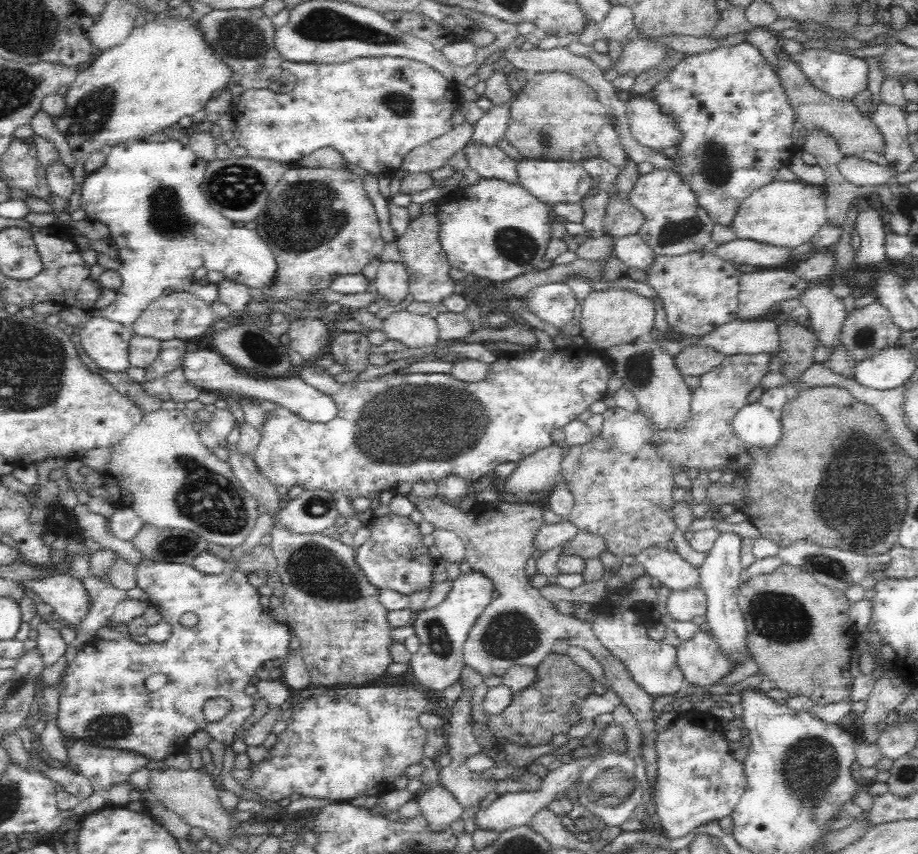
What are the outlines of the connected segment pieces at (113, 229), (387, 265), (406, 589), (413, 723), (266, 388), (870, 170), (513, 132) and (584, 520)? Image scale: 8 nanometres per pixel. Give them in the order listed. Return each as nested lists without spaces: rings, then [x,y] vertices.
[[[168,140],[168,142],[149,142],[149,141],[138,141],[138,142],[126,142],[120,145],[116,145],[106,151],[107,160],[101,168],[98,168],[96,172],[87,175],[80,186],[80,204],[82,210],[86,212],[86,218],[92,222],[102,222],[106,224],[110,229],[109,238],[112,239],[118,251],[120,252],[121,266],[117,270],[122,277],[121,287],[115,291],[116,299],[109,304],[106,308],[96,310],[92,309],[90,312],[92,316],[104,316],[107,319],[113,320],[114,322],[126,325],[130,328],[131,324],[138,320],[138,317],[144,312],[144,309],[159,296],[164,294],[163,290],[170,288],[170,290],[178,292],[178,290],[188,290],[192,280],[192,274],[200,266],[204,266],[207,270],[218,270],[222,272],[224,277],[228,280],[233,280],[238,284],[243,284],[249,289],[251,288],[270,288],[272,282],[274,282],[274,276],[276,276],[276,259],[269,245],[266,244],[262,238],[258,237],[257,230],[247,230],[244,227],[236,227],[231,220],[222,216],[217,210],[214,210],[210,206],[209,201],[205,199],[203,192],[201,191],[201,185],[208,167],[208,162],[201,160],[194,154],[188,145],[182,144],[179,141]]]
[[[382,261],[374,282],[377,292],[390,306],[399,305],[409,294],[409,274],[402,263]]]
[[[390,512],[383,517],[373,518],[366,527],[370,536],[355,550],[355,561],[375,588],[411,596],[414,592],[433,586],[432,568],[436,560],[430,557],[428,548],[423,545],[423,534],[418,524],[409,517]]]
[[[361,685],[358,687],[346,687],[346,686],[340,686],[340,687],[330,687],[326,688],[325,692],[321,695],[312,696],[308,699],[305,699],[302,701],[299,705],[297,705],[292,712],[292,720],[290,720],[290,724],[288,724],[288,727],[286,730],[284,730],[282,733],[277,735],[277,741],[272,745],[272,748],[269,748],[268,754],[265,756],[265,759],[262,759],[259,763],[252,763],[249,766],[249,769],[252,770],[251,776],[245,781],[245,784],[243,785],[244,790],[246,792],[252,792],[252,794],[256,794],[256,796],[260,796],[260,798],[264,798],[264,800],[270,800],[270,802],[279,802],[282,801],[283,798],[288,798],[288,796],[292,796],[292,794],[300,794],[302,797],[312,797],[312,798],[326,798],[326,800],[338,800],[339,802],[370,802],[374,799],[376,799],[377,796],[382,796],[383,794],[386,794],[390,789],[394,789],[395,786],[393,784],[394,780],[396,780],[398,777],[402,776],[404,774],[404,770],[411,764],[420,763],[421,759],[423,757],[423,746],[425,742],[425,732],[426,730],[420,726],[418,722],[418,718],[423,713],[429,713],[434,714],[435,708],[442,708],[438,707],[438,704],[434,704],[433,697],[430,695],[430,693],[425,692],[425,690],[422,690],[421,688],[416,689],[415,687],[396,687],[396,685],[392,685],[389,687],[385,687],[384,685]]]
[[[210,348],[188,351],[183,358],[182,370],[185,380],[196,389],[215,394],[226,394],[226,396],[232,396],[232,398],[246,397],[258,402],[263,400],[274,402],[274,404],[287,408],[295,415],[301,416],[302,420],[307,420],[310,423],[330,422],[337,413],[337,406],[335,406],[330,396],[326,396],[326,393],[310,387],[298,376],[260,378],[246,372],[240,373],[222,355]]]
[[[844,157],[839,163],[841,176],[854,186],[878,186],[886,184],[897,172],[894,167],[880,166],[870,160]]]
[[[538,72],[529,75],[511,105],[509,124],[504,134],[524,159],[571,161],[580,163],[600,156],[596,136],[606,124],[604,106],[593,88],[568,72]]]
[[[758,353],[753,355],[743,355],[735,354],[732,356],[725,355],[722,364],[719,364],[716,368],[706,372],[702,377],[700,377],[700,387],[692,392],[692,402],[690,402],[690,420],[686,422],[684,428],[678,428],[678,430],[660,430],[655,428],[649,420],[644,416],[640,410],[638,412],[628,412],[623,408],[608,408],[603,412],[603,425],[601,431],[594,435],[590,442],[582,444],[582,446],[574,446],[569,449],[561,450],[564,453],[562,456],[562,462],[560,465],[560,475],[564,480],[566,480],[566,488],[572,493],[574,499],[574,506],[571,510],[568,520],[574,523],[574,526],[578,527],[581,531],[589,532],[596,536],[600,536],[606,541],[606,548],[608,552],[619,556],[621,559],[624,556],[636,556],[640,554],[643,550],[650,548],[651,546],[661,546],[666,547],[668,540],[671,539],[672,533],[674,532],[676,525],[672,522],[672,507],[675,506],[676,502],[672,498],[673,490],[673,472],[672,468],[678,468],[686,472],[688,468],[706,469],[713,474],[714,470],[720,468],[722,464],[730,462],[734,459],[739,452],[746,451],[746,446],[743,444],[742,440],[738,438],[735,434],[733,427],[733,420],[736,416],[738,410],[740,410],[744,405],[747,404],[746,397],[752,390],[759,386],[761,379],[765,374],[768,374],[768,364],[770,364],[770,358],[772,358],[772,353]]]

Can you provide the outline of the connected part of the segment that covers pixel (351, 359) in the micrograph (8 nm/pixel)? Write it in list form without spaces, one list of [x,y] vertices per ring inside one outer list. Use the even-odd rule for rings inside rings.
[[[348,332],[333,338],[326,352],[333,354],[335,362],[344,364],[346,370],[362,372],[370,364],[368,361],[370,347],[366,334]]]

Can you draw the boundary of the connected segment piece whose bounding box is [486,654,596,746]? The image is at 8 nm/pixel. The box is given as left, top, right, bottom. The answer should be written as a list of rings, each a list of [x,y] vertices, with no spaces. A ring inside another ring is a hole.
[[[550,654],[537,666],[536,675],[538,675],[538,680],[526,690],[514,694],[512,702],[502,714],[490,716],[487,719],[488,729],[498,741],[510,741],[520,746],[548,745],[553,736],[566,734],[572,725],[580,722],[582,701],[592,693],[592,688],[596,683],[592,675],[574,663],[572,658],[560,654]]]

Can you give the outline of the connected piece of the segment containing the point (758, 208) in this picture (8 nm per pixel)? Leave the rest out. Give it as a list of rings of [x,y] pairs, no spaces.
[[[773,181],[747,196],[733,216],[736,239],[752,240],[774,247],[795,249],[808,243],[827,222],[826,191],[808,183]]]

